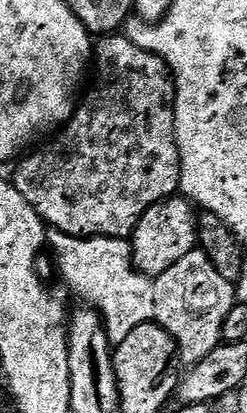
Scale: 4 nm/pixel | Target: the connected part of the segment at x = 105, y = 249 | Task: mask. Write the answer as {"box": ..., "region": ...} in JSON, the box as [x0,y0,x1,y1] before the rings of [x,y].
{"box":[46,229,155,342],"region":[[[49,229],[46,242],[60,261],[60,274],[68,286],[81,298],[85,307],[100,315],[109,342],[126,340],[138,324],[153,321],[155,281],[136,269],[132,262],[132,247],[123,238],[75,238],[61,230]]]}

